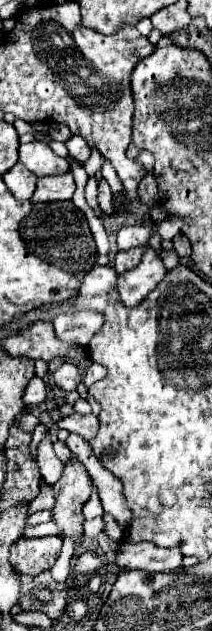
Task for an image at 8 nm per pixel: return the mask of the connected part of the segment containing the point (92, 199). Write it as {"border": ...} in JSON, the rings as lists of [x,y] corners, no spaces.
{"border":[[[95,176],[88,179],[85,187],[85,198],[88,205],[94,210],[95,214],[100,217],[102,211],[98,205],[98,180]]]}

